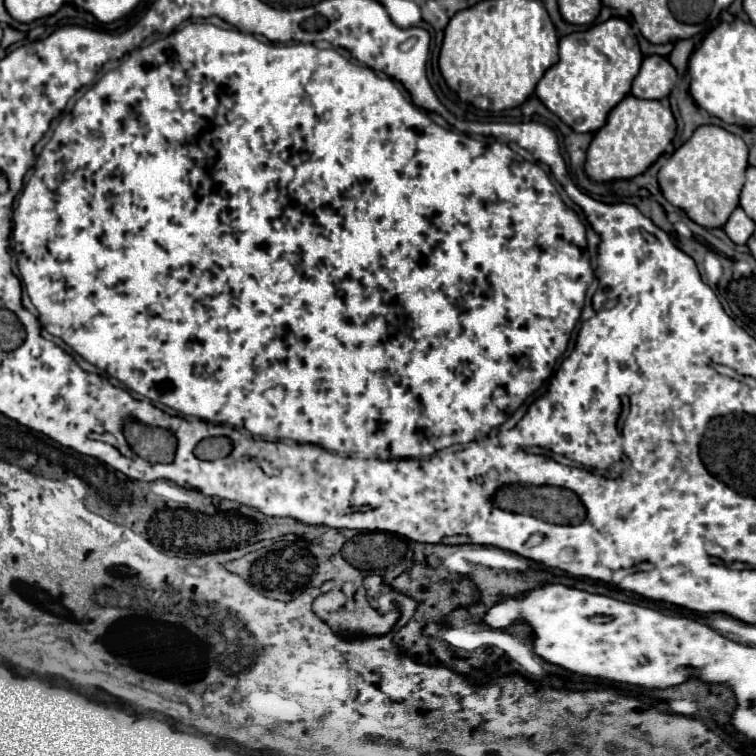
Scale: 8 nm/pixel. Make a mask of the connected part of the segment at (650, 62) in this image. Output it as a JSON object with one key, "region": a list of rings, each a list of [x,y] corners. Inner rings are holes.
{"region":[[[645,56],[639,74],[633,80],[631,94],[637,98],[667,98],[677,80],[677,70],[665,56]]]}

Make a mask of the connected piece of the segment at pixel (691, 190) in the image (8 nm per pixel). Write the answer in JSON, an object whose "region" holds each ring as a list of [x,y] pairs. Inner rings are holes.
{"region":[[[699,126],[693,136],[661,166],[659,186],[663,196],[673,206],[685,210],[693,222],[705,228],[721,228],[739,204],[745,168],[747,146],[739,136],[723,130],[721,126]]]}

